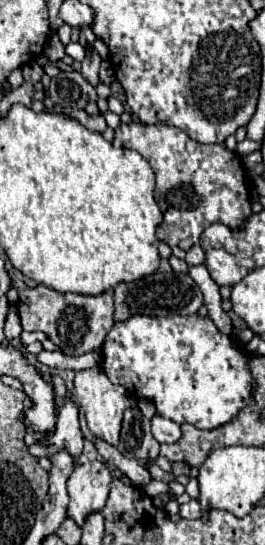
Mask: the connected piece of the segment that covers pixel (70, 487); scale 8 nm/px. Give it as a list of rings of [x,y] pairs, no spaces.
[[[101,461],[77,465],[73,475],[67,479],[67,517],[73,519],[79,527],[83,527],[85,519],[89,517],[89,511],[101,511],[105,507],[111,481],[113,477],[107,465]]]

